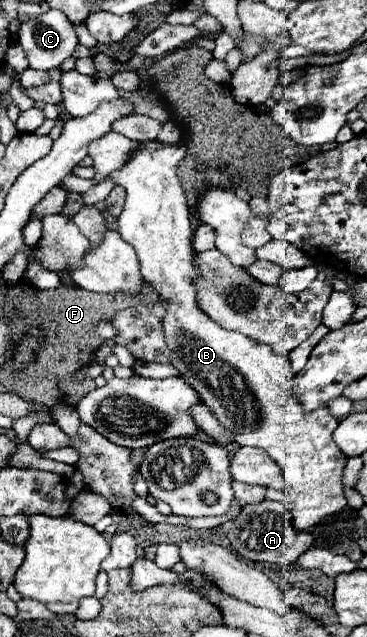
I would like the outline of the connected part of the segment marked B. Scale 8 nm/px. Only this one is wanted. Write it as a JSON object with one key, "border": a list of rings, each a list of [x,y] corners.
{"border":[[[140,145],[138,149],[134,149],[134,153],[130,153],[122,169],[116,169],[106,177],[126,189],[126,203],[118,217],[118,225],[120,225],[118,231],[124,237],[124,241],[128,241],[134,247],[140,261],[142,277],[160,291],[164,301],[170,301],[162,327],[168,347],[172,349],[172,365],[200,393],[200,399],[206,405],[210,405],[216,417],[220,417],[220,423],[236,431],[234,441],[238,445],[262,447],[282,467],[284,481],[290,487],[288,501],[290,501],[294,525],[296,529],[310,531],[316,523],[320,523],[320,519],[346,507],[344,483],[342,483],[344,463],[338,463],[338,459],[342,459],[344,455],[332,439],[332,433],[338,427],[338,419],[332,417],[326,407],[320,407],[312,413],[304,413],[300,409],[298,401],[292,397],[294,373],[290,369],[288,357],[280,357],[278,353],[272,353],[272,347],[258,343],[246,335],[226,331],[208,315],[204,315],[204,311],[198,309],[194,283],[192,283],[196,279],[196,269],[192,265],[194,249],[190,243],[192,237],[190,219],[188,219],[190,213],[188,213],[186,193],[178,177],[178,165],[184,159],[184,155],[186,155],[186,145],[160,145],[154,149]]]}

